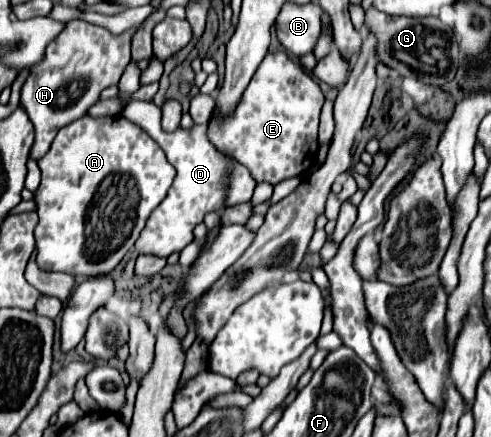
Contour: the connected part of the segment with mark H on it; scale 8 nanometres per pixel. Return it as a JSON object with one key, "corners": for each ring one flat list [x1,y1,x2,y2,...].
{"corners":[[71,20,49,42,43,60,31,66,29,76,21,86,21,104,35,126,31,158,43,158,57,132,85,116,85,112,99,100,99,94,107,86,119,82,125,66,131,62,131,40,135,32,137,28,131,28,123,34,111,34,107,28]]}

